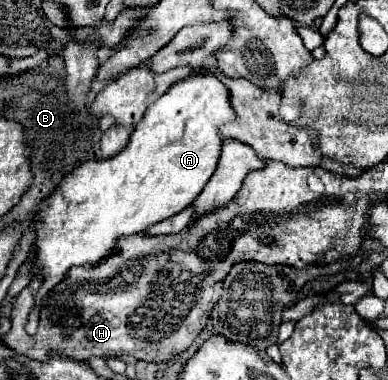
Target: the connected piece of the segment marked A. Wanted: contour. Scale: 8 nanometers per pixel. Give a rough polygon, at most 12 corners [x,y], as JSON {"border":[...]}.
{"border":[[212,73],[174,83],[124,151],[36,213],[36,303],[72,265],[186,209],[236,121]]}

